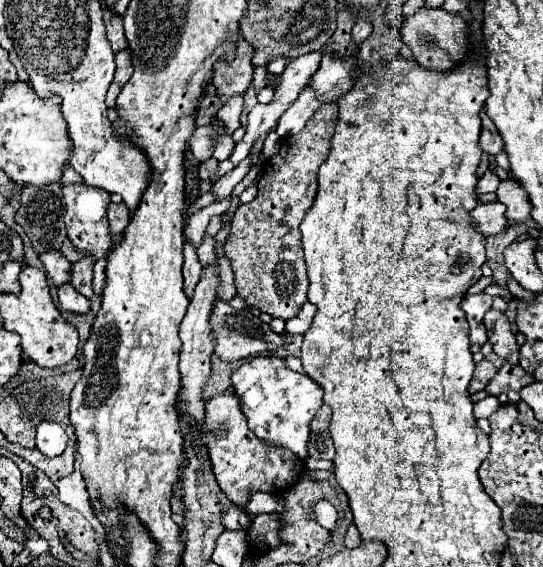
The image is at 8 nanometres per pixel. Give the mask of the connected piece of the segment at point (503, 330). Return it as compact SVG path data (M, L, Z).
M491 309L485 317L485 329L489 337L487 341L493 347L493 353L511 365L519 365L519 345L515 341L515 335L511 333L511 325L505 313Z

